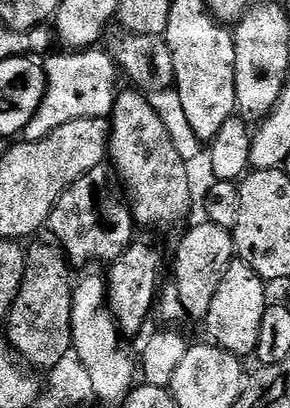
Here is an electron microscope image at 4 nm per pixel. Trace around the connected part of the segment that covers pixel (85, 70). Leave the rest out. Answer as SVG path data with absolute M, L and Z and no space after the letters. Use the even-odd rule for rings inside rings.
M110 52L53 54L47 55L42 62L45 72L45 101L40 104L37 117L28 123L22 133L25 143L36 143L70 121L105 119L115 109L115 95L104 90L118 77L118 70ZM66 81L72 90L66 90Z

